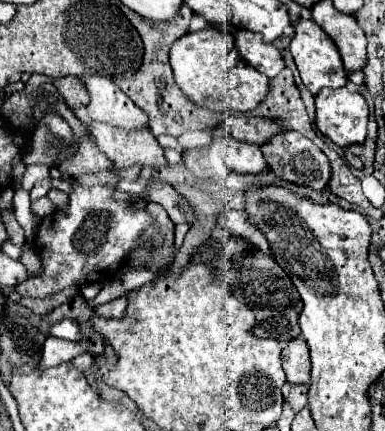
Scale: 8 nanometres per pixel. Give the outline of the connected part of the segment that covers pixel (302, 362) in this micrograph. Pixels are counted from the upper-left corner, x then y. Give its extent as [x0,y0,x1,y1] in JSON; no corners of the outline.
[281,337,311,385]

